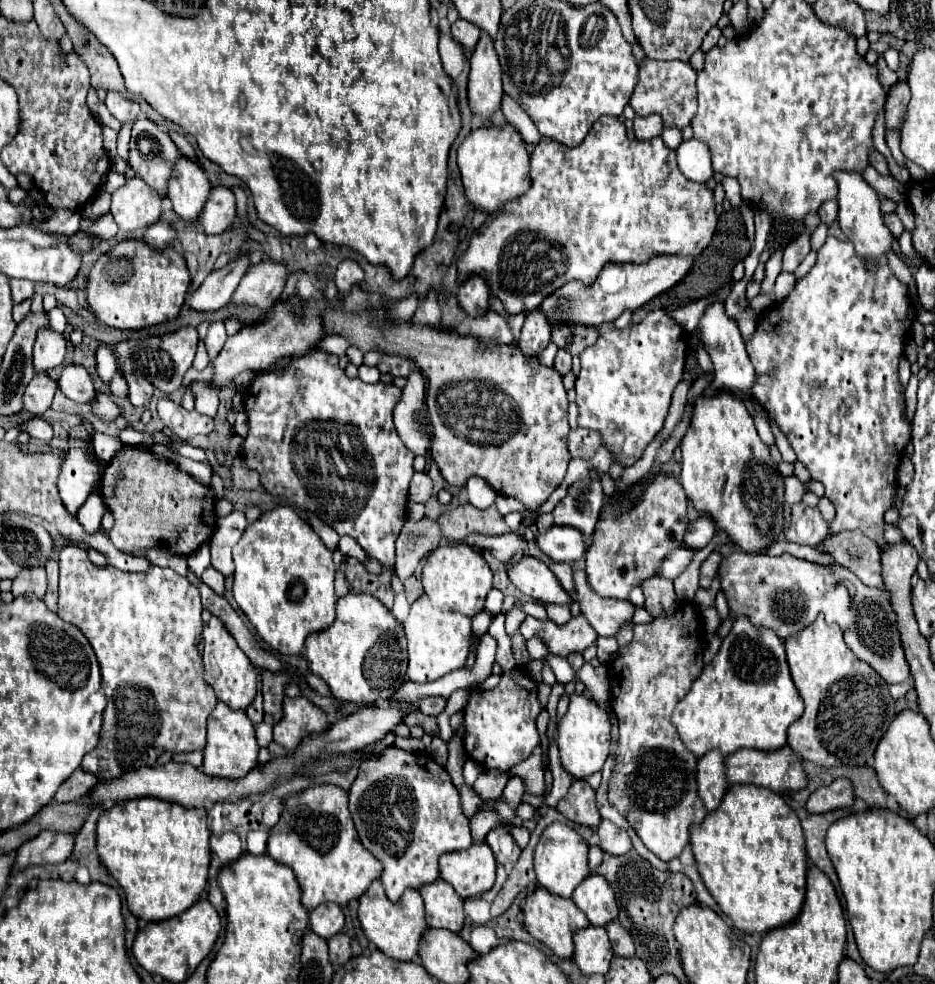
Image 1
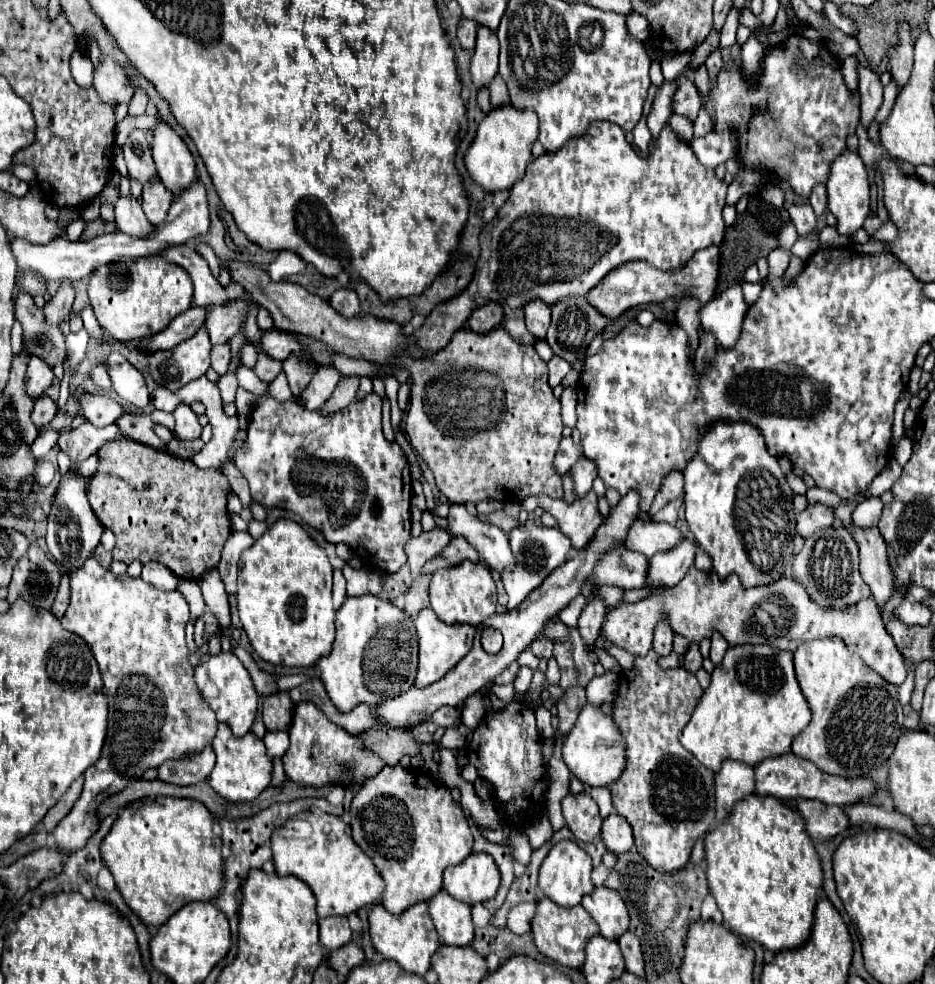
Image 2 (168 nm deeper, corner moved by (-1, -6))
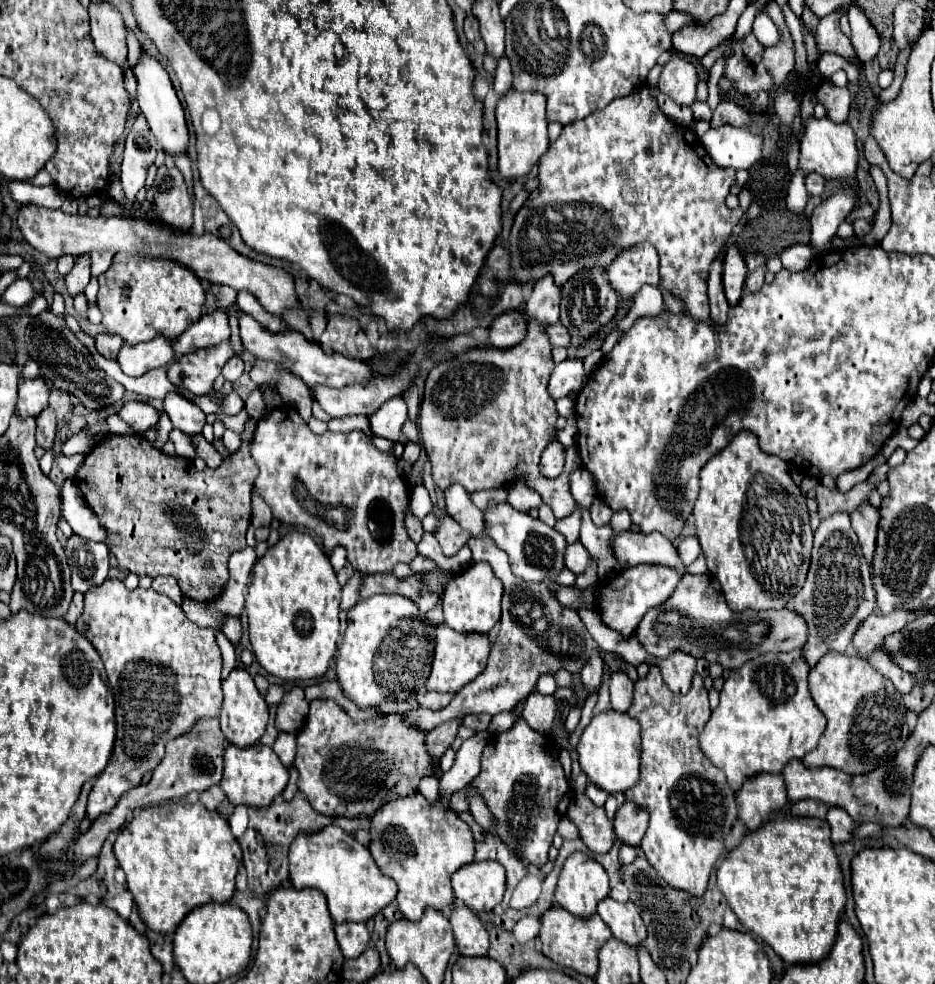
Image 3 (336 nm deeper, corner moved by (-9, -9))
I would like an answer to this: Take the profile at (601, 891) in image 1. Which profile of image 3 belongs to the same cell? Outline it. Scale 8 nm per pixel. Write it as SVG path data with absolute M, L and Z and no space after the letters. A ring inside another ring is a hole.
M610 897L598 903L598 915L610 927L612 937L628 945L638 945L646 939L646 925L642 923L640 911L630 901L614 901Z

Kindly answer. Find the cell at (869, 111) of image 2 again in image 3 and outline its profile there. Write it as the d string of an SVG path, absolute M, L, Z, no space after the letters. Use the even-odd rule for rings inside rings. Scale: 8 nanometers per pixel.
M840 7L836 9L834 13L826 15L820 19L818 27L816 27L816 49L818 49L818 55L820 53L838 53L842 55L848 63L856 65L858 69L864 69L864 63L860 61L860 57L856 55L850 39L840 31L840 25L838 25L838 13L842 9L848 9L848 7Z

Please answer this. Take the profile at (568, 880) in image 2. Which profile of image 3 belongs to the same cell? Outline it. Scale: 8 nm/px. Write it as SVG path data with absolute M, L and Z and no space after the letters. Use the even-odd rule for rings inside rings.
M572 853L566 859L556 885L560 907L578 917L590 917L596 913L598 901L608 893L608 873L600 863L584 853Z

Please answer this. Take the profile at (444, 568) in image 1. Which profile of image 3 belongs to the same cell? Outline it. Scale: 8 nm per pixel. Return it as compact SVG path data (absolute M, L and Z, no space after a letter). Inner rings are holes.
M470 563L442 591L444 621L458 633L488 633L500 619L502 583L488 563Z

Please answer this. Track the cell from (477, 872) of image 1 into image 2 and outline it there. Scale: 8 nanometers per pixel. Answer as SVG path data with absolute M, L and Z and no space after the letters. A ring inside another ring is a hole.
M470 854L464 862L444 870L444 890L468 906L496 896L500 872L490 854Z

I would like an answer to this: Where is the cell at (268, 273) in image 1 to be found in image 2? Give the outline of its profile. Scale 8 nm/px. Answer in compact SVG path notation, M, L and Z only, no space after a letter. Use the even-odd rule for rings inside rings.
M238 300L226 306L214 306L206 312L204 328L212 344L226 344L238 332L240 320L246 316L246 302Z

